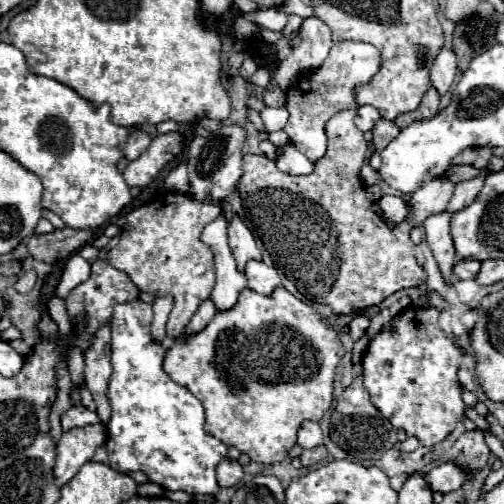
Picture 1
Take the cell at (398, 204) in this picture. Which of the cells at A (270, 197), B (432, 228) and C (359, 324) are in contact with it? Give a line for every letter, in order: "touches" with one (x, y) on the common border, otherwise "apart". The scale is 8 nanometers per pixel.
A: touches (388, 221)
B: apart
C: apart

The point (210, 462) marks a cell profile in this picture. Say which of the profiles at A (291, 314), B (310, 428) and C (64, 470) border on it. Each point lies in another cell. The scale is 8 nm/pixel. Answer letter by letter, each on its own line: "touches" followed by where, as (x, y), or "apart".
A: touches (195, 397)
B: apart
C: touches (106, 433)

